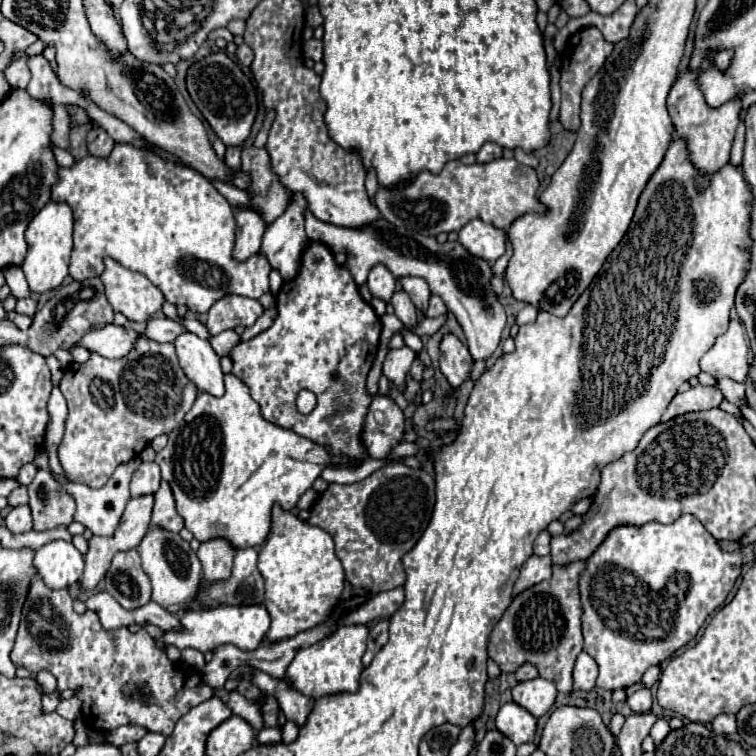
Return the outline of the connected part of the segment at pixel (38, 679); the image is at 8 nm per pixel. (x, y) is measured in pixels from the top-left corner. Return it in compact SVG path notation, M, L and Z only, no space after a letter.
M46 670L34 674L34 682L42 688L42 694L52 694L54 692L54 676Z

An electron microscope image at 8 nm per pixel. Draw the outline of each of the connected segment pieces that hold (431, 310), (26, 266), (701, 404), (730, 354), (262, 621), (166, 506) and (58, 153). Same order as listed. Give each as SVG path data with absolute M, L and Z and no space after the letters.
M432 296L432 298L430 298L430 304L428 304L428 310L426 310L426 318L436 318L436 316L442 316L442 314L446 314L446 312L448 312L448 310L446 310L442 298Z
M48 202L28 224L26 228L26 242L28 254L22 264L24 276L32 292L42 294L48 290L58 288L64 278L68 276L68 260L72 252L72 210L64 202Z
M702 384L694 386L688 392L680 392L680 394L674 396L670 406L662 414L660 422L668 422L668 420L682 416L682 414L688 414L688 412L716 408L716 406L720 406L722 400L724 400L724 396L718 388L708 388L708 386L702 386Z
M732 320L728 332L718 336L714 346L700 358L700 370L712 374L716 380L732 378L736 382L746 382L748 368L748 342L744 326L738 320Z
M220 604L204 610L188 610L186 614L180 616L180 622L182 622L182 630L164 632L164 636L156 640L158 646L166 648L168 644L174 644L180 650L196 648L200 652L208 652L220 644L234 644L240 650L256 650L262 644L266 630L270 628L270 616L262 604L252 604L252 606Z
M162 482L160 490L154 494L154 512L152 512L150 526L168 532L182 530L182 518L178 518L178 512L174 508L174 496L170 494L168 482Z
M52 145L52 152L54 152L54 158L56 158L56 162L58 162L60 166L66 168L66 166L72 166L72 164L74 164L74 156L72 156L68 150Z

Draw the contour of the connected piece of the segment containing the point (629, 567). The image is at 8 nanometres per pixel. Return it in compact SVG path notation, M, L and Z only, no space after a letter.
M690 514L680 516L674 524L668 524L668 526L664 526L660 522L648 522L648 524L642 524L642 526L618 526L618 528L614 528L606 536L602 546L598 546L598 550L586 560L586 572L580 578L580 598L582 598L582 606L584 606L584 616L582 616L584 652L588 652L596 660L596 664L600 668L596 686L604 688L604 690L628 688L628 686L636 684L650 666L662 664L676 650L684 648L698 634L698 630L702 628L706 618L712 614L712 610L716 610L720 604L724 604L724 600L730 594L730 590L734 588L734 582L740 576L740 572L742 572L742 554L740 554L740 550L732 552L732 554L730 552L722 552L720 546L716 544L716 540L712 538L712 534L702 526L702 522L698 522L698 518L694 518Z

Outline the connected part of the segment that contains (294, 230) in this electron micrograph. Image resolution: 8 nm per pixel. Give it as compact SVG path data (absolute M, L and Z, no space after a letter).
M294 194L292 204L286 208L286 212L270 226L266 226L260 246L260 254L266 256L268 264L280 272L284 282L298 274L302 246L308 242L304 232L304 210L306 202Z

